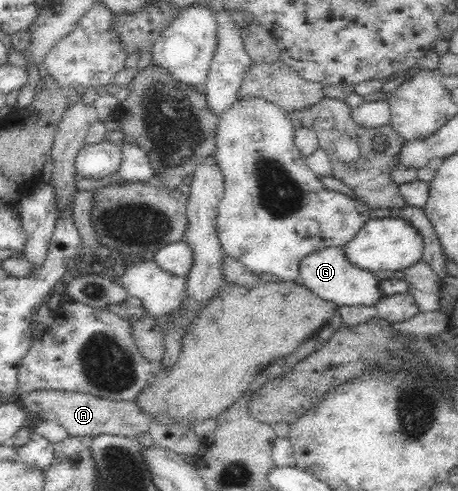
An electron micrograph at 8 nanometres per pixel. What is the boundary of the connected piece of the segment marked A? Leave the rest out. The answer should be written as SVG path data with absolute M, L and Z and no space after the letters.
M34 390L30 393L18 393L17 402L27 413L37 413L38 417L58 423L66 429L67 434L77 438L92 438L95 435L119 435L124 437L138 437L148 433L150 416L142 411L142 408L134 400L116 401L99 398L92 394L54 391Z

